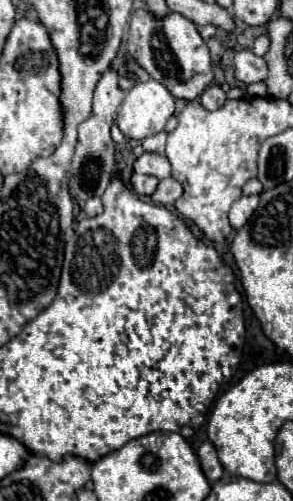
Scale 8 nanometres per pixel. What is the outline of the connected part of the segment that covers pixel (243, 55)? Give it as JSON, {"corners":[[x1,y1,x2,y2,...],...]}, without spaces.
{"corners":[[239,50,235,52,235,78,241,80,243,84,251,82,263,82,267,76,267,64,265,58,253,54,251,50]]}

